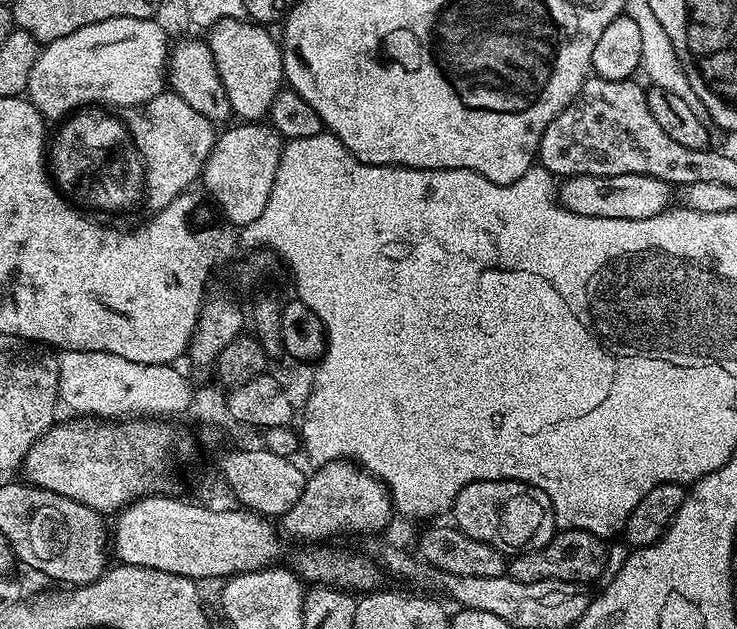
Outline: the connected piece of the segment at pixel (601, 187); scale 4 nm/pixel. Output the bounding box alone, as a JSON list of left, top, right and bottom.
[559,174,674,220]

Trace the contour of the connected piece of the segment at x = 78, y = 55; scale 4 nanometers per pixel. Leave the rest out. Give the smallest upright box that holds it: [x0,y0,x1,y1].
[27,18,170,122]

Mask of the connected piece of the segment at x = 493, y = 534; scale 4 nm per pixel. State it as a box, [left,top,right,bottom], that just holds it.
[450,480,558,557]

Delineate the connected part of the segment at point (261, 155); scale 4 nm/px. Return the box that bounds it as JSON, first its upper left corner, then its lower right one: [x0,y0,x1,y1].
[202,122,285,226]

